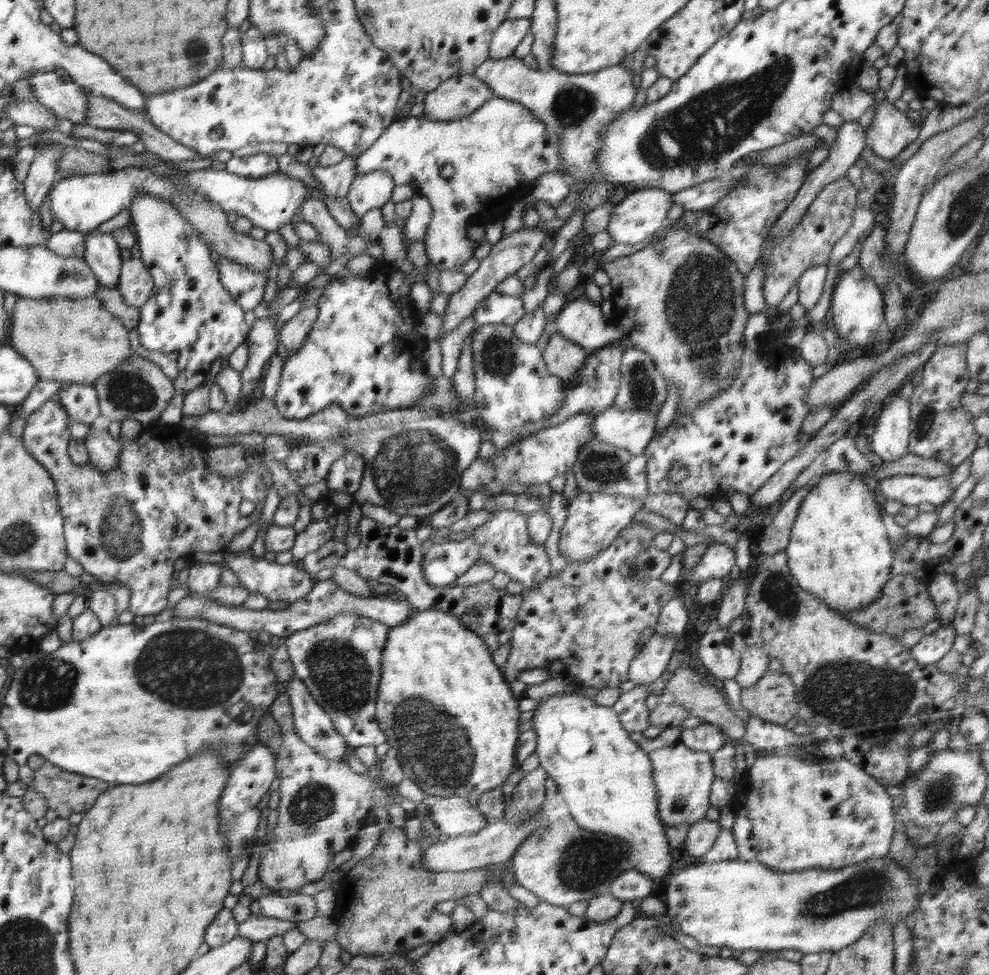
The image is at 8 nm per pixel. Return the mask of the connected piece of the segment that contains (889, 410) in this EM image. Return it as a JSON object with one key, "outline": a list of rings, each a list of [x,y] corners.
{"outline":[[[895,394],[885,403],[875,432],[870,437],[870,456],[880,463],[903,458],[907,454],[910,432],[910,401]]]}

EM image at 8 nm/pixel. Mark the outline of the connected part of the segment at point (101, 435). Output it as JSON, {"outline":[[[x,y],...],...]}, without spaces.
{"outline":[[[90,425],[90,434],[85,442],[90,463],[100,472],[110,472],[118,466],[122,446],[114,440],[108,430],[96,430]]]}

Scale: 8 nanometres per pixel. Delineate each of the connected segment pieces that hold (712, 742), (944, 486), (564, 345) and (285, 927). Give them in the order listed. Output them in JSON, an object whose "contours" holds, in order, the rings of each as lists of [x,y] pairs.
{"contours":[[[[705,722],[695,728],[684,728],[679,741],[691,749],[714,754],[724,746],[725,736],[725,732],[719,726]]],[[[895,475],[878,482],[880,501],[897,500],[902,505],[918,507],[922,503],[944,506],[952,490],[948,478],[922,475]]],[[[553,333],[550,336],[541,353],[548,372],[558,376],[564,382],[567,382],[573,374],[583,368],[587,357],[585,349],[560,333]]],[[[259,914],[249,917],[248,920],[239,924],[236,936],[249,938],[252,942],[266,941],[274,936],[282,936],[295,927],[289,918],[267,918]]]]}

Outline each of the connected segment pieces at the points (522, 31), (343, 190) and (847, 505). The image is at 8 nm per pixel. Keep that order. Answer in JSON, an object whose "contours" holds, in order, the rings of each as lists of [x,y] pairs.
{"contours":[[[[530,19],[506,20],[494,31],[489,46],[488,59],[500,60],[510,57],[528,31],[531,31]]],[[[344,157],[338,164],[311,168],[316,180],[322,183],[325,197],[346,197],[355,177],[357,157]]],[[[832,472],[815,485],[802,500],[792,523],[790,540],[784,550],[787,566],[800,588],[815,594],[843,616],[845,612],[864,608],[877,599],[881,588],[890,580],[895,545],[890,543],[886,527],[883,526],[876,494],[860,476],[848,472]]]]}

